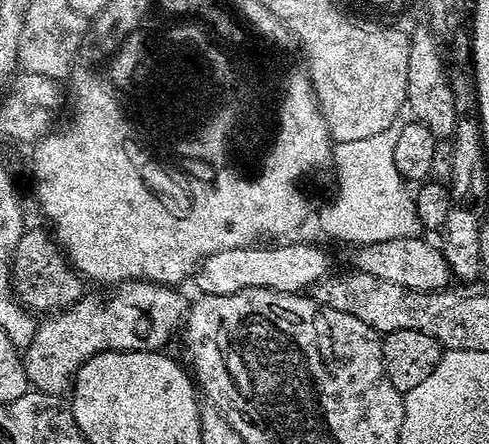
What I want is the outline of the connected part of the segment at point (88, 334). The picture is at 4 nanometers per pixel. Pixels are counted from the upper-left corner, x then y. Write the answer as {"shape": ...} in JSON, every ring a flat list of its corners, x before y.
{"shape":[[133,280,119,283,116,290,105,302,99,302,96,298,85,296,73,306,52,312,43,323,37,325,30,344,23,351,24,368,29,383,43,394,63,395,71,387,76,374,94,355,111,350,154,350,157,352,165,349,164,345,176,334,176,329,183,327,190,305,189,299,184,299,179,294,179,289,157,284,154,282,142,282]]}

